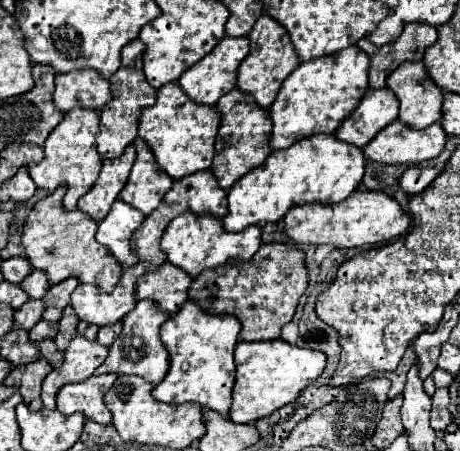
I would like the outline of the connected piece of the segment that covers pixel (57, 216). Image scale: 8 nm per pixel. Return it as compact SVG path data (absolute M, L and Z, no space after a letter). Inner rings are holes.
M58 187L53 193L38 201L38 204L34 204L34 208L30 210L22 232L26 258L34 270L46 272L50 284L74 276L82 284L96 284L102 292L112 292L122 276L122 268L114 260L114 256L108 250L104 252L104 246L96 242L96 222L88 214L80 210L62 210L66 191L65 187Z

